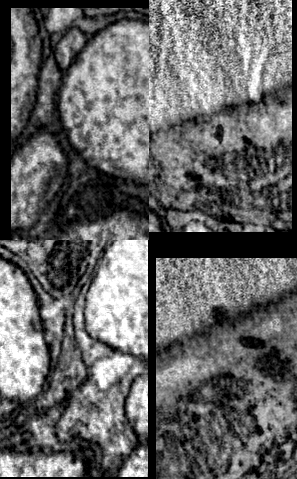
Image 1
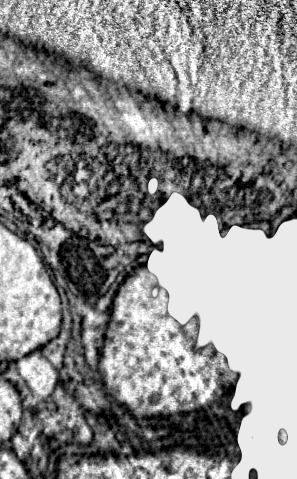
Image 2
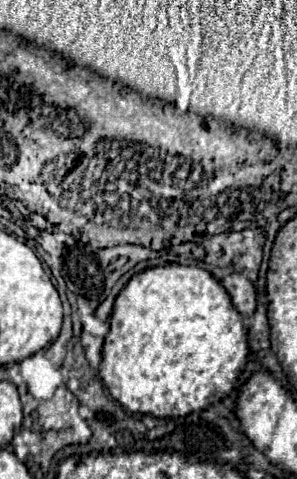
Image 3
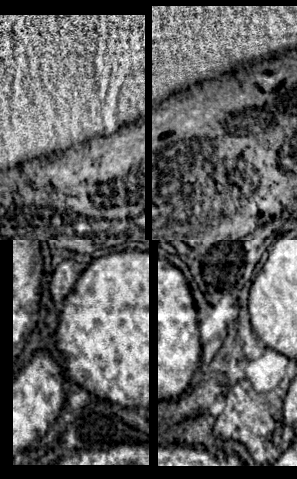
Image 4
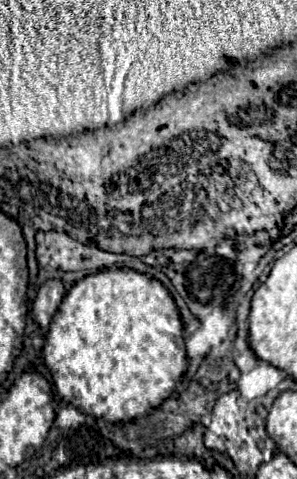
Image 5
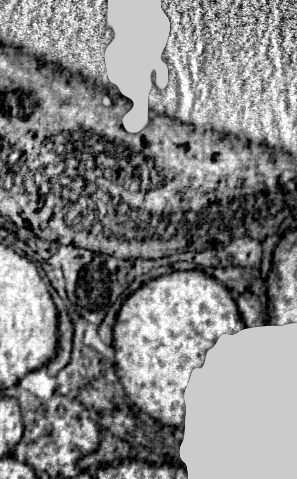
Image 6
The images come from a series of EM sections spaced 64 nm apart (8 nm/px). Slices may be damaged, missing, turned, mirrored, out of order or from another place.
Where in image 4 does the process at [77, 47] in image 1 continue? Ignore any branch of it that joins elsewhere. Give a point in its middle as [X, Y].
[64, 278]

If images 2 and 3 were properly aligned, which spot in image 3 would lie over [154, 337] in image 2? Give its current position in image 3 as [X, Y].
[149, 340]

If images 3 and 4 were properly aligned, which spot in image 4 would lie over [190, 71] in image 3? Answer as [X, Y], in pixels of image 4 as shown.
[104, 93]

